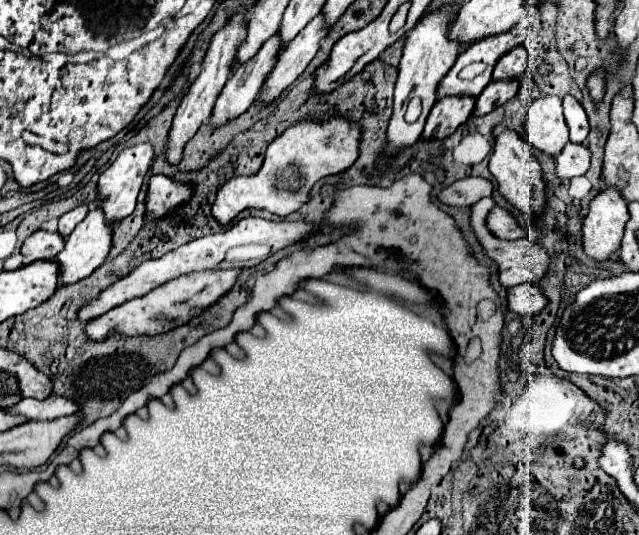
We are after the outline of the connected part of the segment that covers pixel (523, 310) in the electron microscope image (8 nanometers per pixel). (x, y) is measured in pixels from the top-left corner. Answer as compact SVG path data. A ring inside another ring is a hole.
M530 283L508 289L508 309L518 315L538 315L546 307L542 291Z

